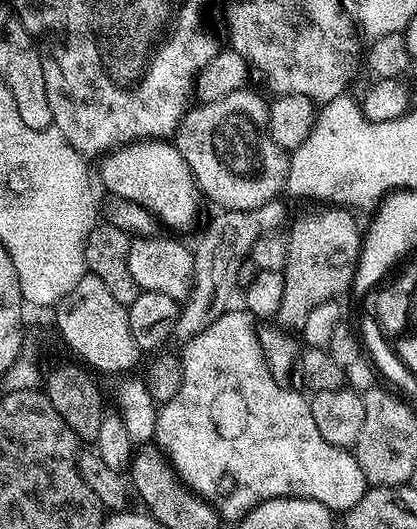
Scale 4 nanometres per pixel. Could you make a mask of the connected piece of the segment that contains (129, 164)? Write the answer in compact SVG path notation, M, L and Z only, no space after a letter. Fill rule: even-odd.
M137 138L132 142L125 142L114 147L108 154L102 155L101 180L109 194L119 198L127 198L131 202L139 202L147 210L151 210L158 221L164 225L174 224L179 228L183 224L189 224L197 216L198 186L189 171L183 154L179 154L176 143L165 138Z

